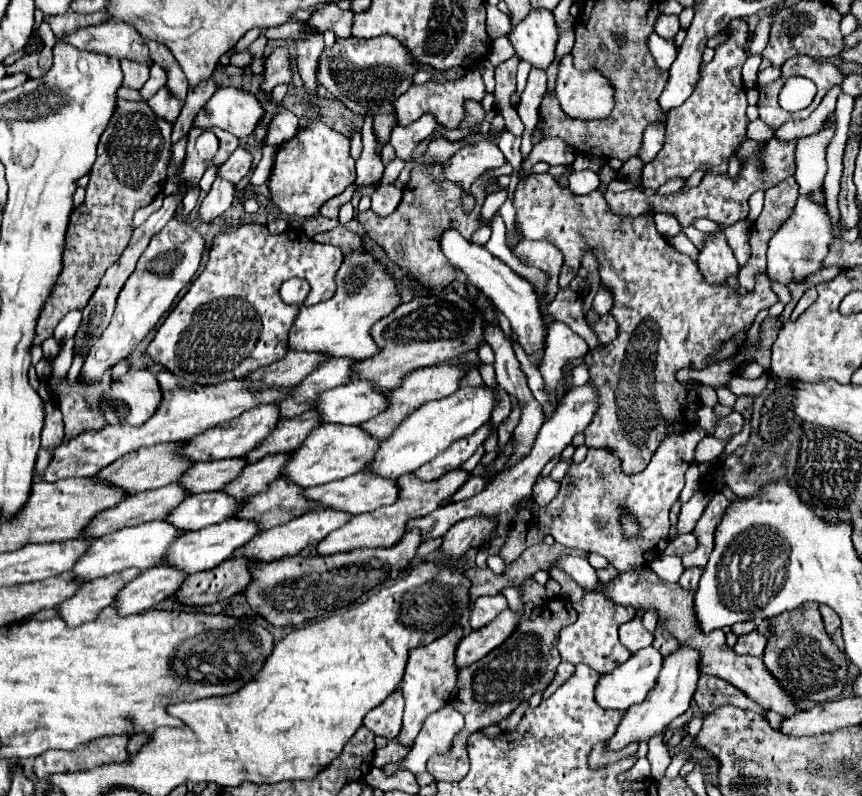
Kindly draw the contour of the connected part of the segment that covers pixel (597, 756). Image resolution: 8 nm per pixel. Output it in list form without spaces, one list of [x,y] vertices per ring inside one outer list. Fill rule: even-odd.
[[[604,742],[595,744],[588,757],[591,768],[600,768],[618,760],[624,759],[637,752],[638,743],[632,743],[619,751],[607,751]]]

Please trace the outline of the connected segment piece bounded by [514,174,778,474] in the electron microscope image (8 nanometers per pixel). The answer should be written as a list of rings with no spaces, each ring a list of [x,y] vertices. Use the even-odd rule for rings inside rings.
[[[530,174],[516,186],[514,192],[516,206],[516,222],[524,238],[530,240],[548,240],[556,244],[556,248],[564,254],[564,268],[560,272],[560,288],[566,288],[570,280],[576,276],[580,268],[580,260],[586,250],[592,250],[598,258],[600,284],[612,294],[612,316],[618,322],[618,338],[608,346],[590,352],[592,367],[589,370],[590,381],[598,392],[598,412],[594,420],[584,430],[586,446],[590,448],[610,448],[622,460],[622,470],[626,474],[642,472],[658,444],[670,436],[680,434],[694,424],[696,410],[700,408],[698,390],[694,382],[680,384],[676,380],[676,372],[680,368],[702,370],[708,362],[706,358],[720,350],[720,346],[736,336],[738,332],[750,328],[756,314],[762,308],[770,308],[778,302],[774,292],[770,290],[770,280],[766,272],[758,276],[756,290],[752,294],[736,294],[728,284],[706,284],[698,266],[690,256],[676,252],[660,232],[656,232],[652,216],[618,216],[610,212],[604,194],[600,190],[576,196],[566,186],[562,188],[556,178],[550,174]]]

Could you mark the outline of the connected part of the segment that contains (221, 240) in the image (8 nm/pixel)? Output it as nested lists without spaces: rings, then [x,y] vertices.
[[[244,224],[216,236],[210,250],[210,260],[202,274],[192,282],[190,290],[168,314],[162,326],[156,330],[154,340],[148,344],[148,356],[170,368],[176,376],[182,376],[196,384],[216,384],[222,380],[238,378],[238,368],[242,376],[262,366],[268,366],[288,354],[288,332],[298,314],[296,304],[284,304],[280,298],[280,284],[290,278],[304,278],[310,284],[310,294],[304,300],[304,306],[318,304],[328,300],[336,292],[334,276],[344,260],[344,254],[336,246],[318,244],[308,238],[302,230],[286,230],[282,234],[270,234],[262,224]]]

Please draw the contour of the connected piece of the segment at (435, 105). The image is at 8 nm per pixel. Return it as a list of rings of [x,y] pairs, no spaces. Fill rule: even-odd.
[[[470,68],[466,78],[456,80],[456,82],[428,82],[422,86],[412,86],[406,94],[402,94],[396,100],[396,108],[398,108],[398,122],[400,126],[412,124],[416,118],[420,118],[424,112],[432,112],[440,124],[446,124],[448,128],[458,128],[458,124],[462,122],[462,116],[466,114],[464,110],[464,102],[466,100],[482,100],[484,98],[484,82],[482,76],[478,72],[478,68]]]

